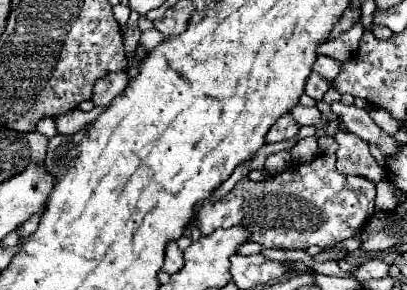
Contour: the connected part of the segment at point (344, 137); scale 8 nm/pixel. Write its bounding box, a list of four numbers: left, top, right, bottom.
[334,129,387,183]

